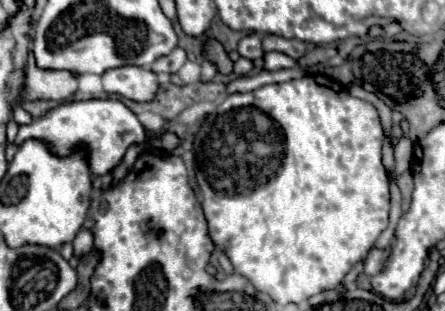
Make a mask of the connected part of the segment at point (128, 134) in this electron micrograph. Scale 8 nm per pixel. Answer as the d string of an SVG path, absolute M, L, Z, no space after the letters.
M86 100L86 102L70 102L62 104L56 110L48 112L40 120L34 120L28 126L20 126L16 144L22 144L28 138L44 140L54 152L68 154L74 146L88 146L88 166L94 176L102 176L112 172L124 158L126 150L132 144L142 144L146 140L146 130L136 114L126 108L120 100Z

